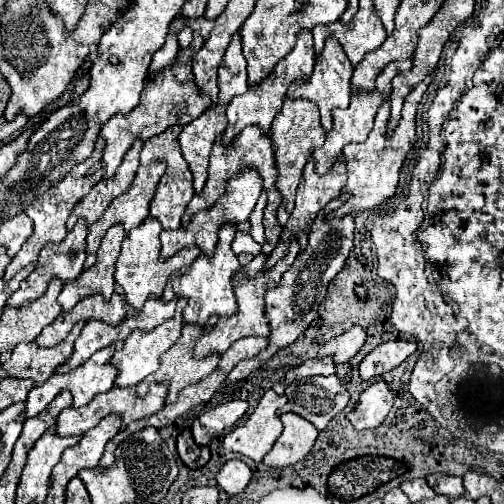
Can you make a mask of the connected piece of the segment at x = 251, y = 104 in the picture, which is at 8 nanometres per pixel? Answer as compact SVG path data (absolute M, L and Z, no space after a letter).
M300 31L298 33L298 41L296 41L296 47L284 57L284 61L280 61L276 65L276 69L256 87L250 87L244 95L238 95L232 99L230 107L228 107L228 127L222 135L222 145L230 145L238 133L242 129L246 129L248 125L260 125L262 133L268 133L270 131L270 125L274 121L274 117L280 113L282 105L284 105L284 99L286 99L286 91L288 87L294 83L294 81L300 81L300 79L308 79L312 75L312 69L314 69L314 63L316 63L316 55L314 55L314 47L312 47L312 33L310 31Z

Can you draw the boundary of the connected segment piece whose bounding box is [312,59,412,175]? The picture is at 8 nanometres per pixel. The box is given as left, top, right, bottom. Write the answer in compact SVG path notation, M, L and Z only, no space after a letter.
M406 59L406 61L394 61L390 65L386 65L386 69L380 73L380 77L376 79L376 91L372 93L360 93L356 89L352 89L352 101L350 101L350 107L348 109L336 109L336 113L332 113L332 121L334 121L334 129L330 133L326 133L326 143L324 147L316 149L312 153L314 157L314 165L316 165L316 173L320 175L326 175L332 165L338 161L338 155L342 153L344 145L348 143L360 143L368 137L368 133L372 131L372 123L374 123L374 117L376 117L376 111L378 107L384 103L384 99L390 97L390 91L392 91L392 79L402 73L402 71L410 71L412 69L412 61Z

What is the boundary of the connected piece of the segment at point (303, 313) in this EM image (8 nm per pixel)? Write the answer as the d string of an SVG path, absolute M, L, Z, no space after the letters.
M348 215L344 219L316 219L310 233L308 233L308 247L298 253L296 261L292 267L282 275L278 287L268 289L264 295L266 301L266 319L270 325L270 335L268 335L268 347L256 355L250 361L240 361L226 377L228 383L236 383L246 379L252 371L256 371L260 365L264 365L278 349L288 347L294 343L316 319L318 307L326 295L328 283L336 277L336 273L344 267L344 261L352 249L352 239L354 239L354 219Z

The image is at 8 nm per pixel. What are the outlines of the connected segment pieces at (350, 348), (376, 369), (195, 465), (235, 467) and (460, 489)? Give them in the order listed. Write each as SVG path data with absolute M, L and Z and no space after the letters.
M352 325L348 331L334 337L326 345L326 349L332 355L334 363L346 363L360 351L364 341L366 341L366 331L360 325Z
M386 341L364 357L364 361L360 363L360 377L366 381L376 379L382 373L398 367L414 351L416 351L414 341Z
M184 429L178 435L178 455L180 455L182 463L190 469L200 469L210 461L210 449L196 445L190 429Z
M232 459L218 471L216 481L220 489L224 489L228 495L238 495L248 487L250 477L252 477L250 467L240 459Z
M444 473L428 475L428 485L432 485L436 493L448 495L450 499L464 495L464 483L462 483L462 477L456 477L456 475L444 475Z

